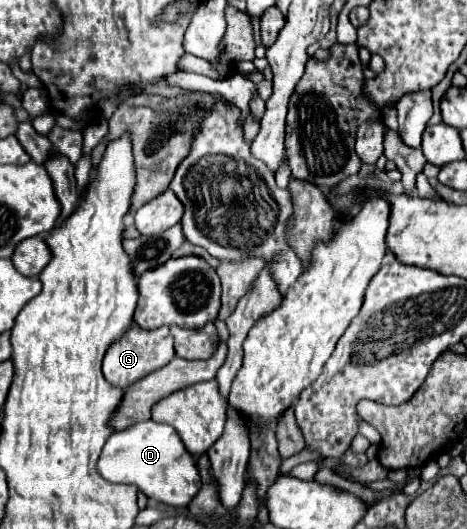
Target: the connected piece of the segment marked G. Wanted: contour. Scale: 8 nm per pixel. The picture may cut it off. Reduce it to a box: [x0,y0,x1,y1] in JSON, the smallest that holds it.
[102,324,176,390]

